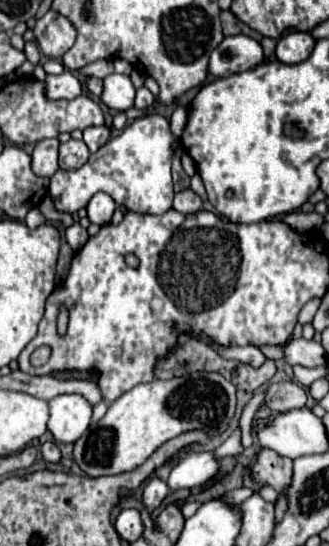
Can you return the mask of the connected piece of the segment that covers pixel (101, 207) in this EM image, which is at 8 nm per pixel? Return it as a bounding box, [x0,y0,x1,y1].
[87,192,115,226]

